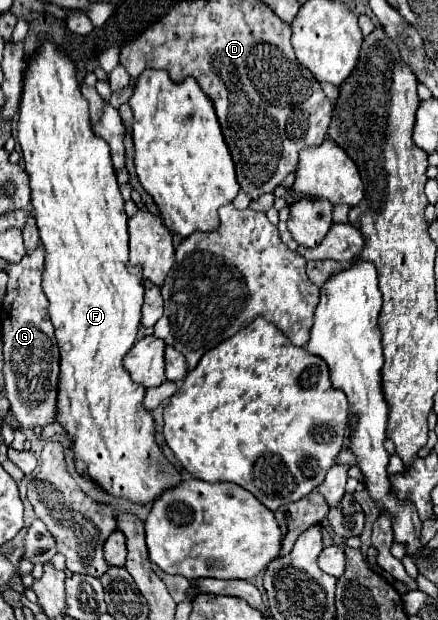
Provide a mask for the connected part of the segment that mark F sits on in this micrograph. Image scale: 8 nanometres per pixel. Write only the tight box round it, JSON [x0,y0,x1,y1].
[17,41,183,505]

